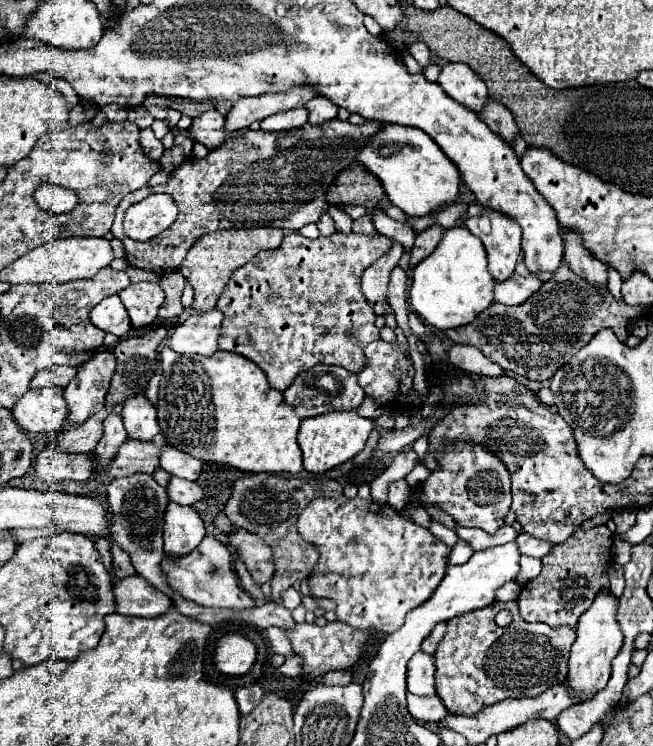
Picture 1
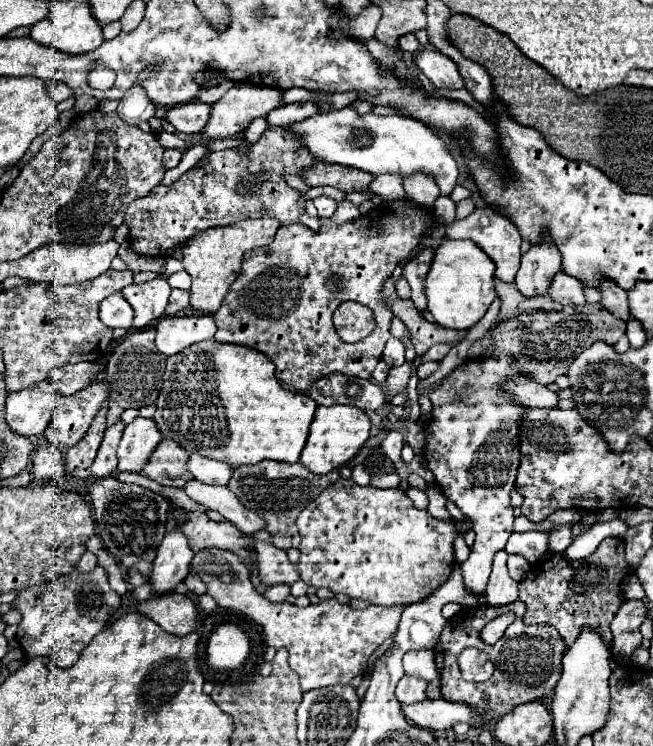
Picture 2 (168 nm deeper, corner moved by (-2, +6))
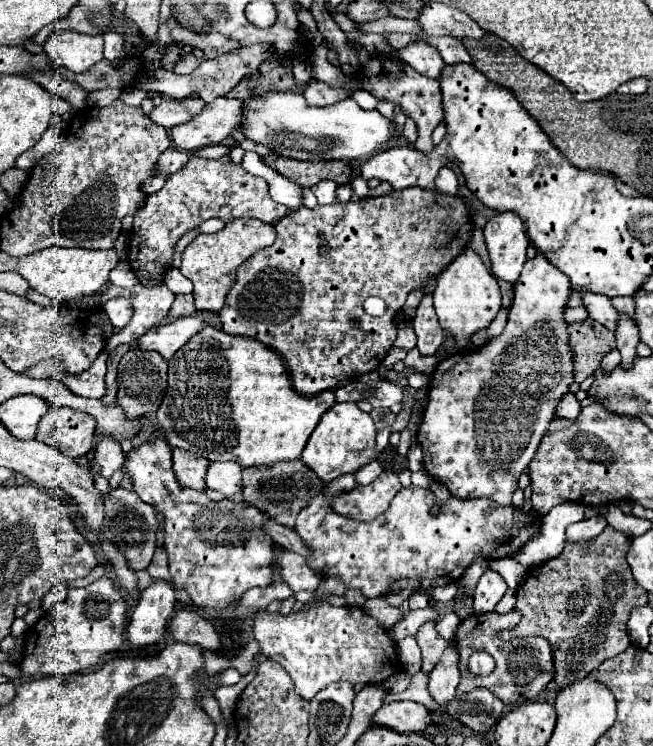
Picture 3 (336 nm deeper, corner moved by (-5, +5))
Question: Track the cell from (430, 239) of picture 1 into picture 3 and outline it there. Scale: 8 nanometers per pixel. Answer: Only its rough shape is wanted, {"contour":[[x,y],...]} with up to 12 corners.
{"contour":[[425,294],[413,318],[417,348],[435,354],[445,332]]}

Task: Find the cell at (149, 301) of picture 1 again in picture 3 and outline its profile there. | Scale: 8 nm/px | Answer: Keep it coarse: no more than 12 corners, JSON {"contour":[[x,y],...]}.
{"contour":[[111,284],[101,302],[113,296],[131,300],[135,314],[125,328],[107,339],[108,354],[133,344],[161,324],[175,300],[165,284]]}

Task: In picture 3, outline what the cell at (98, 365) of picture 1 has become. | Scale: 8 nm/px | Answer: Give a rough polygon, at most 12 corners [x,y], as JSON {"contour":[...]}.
{"contour":[[51,407],[37,440],[81,458],[91,448],[91,414]]}

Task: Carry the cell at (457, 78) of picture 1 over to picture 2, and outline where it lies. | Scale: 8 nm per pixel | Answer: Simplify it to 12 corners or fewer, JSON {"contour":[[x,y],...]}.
{"contour":[[438,49],[418,51],[414,63],[436,89],[462,89],[454,61]]}

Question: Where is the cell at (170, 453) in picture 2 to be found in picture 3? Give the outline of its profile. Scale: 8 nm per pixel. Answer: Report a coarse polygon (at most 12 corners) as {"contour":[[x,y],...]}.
{"contour":[[173,448],[173,472],[181,486],[205,490],[209,460]]}

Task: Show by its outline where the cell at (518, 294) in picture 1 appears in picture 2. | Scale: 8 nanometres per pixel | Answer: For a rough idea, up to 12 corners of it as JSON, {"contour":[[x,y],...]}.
{"contour":[[558,273],[548,295],[562,305],[584,305],[578,279]]}

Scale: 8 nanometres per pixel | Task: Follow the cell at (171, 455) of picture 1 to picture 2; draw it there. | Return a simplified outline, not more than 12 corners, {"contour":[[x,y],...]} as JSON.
{"contour":[[190,455],[188,469],[196,481],[228,485],[230,465]]}

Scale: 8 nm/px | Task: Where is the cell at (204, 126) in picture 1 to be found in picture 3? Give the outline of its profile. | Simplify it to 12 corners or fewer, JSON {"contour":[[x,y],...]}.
{"contour":[[201,98],[163,100],[151,120],[165,130],[193,120],[205,108]]}

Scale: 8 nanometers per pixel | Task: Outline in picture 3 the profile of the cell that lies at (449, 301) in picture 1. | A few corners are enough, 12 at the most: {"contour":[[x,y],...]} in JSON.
{"contour":[[471,248],[437,274],[441,328],[463,346],[501,310],[495,276]]}

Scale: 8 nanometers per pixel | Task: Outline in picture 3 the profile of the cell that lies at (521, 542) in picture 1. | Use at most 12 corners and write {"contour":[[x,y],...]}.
{"contour":[[603,516],[585,518],[569,526],[567,542],[575,544],[601,534]]}

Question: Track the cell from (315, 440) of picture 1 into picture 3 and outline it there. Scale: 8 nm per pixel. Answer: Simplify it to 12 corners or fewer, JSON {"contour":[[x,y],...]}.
{"contour":[[333,404],[301,460],[323,482],[375,458],[375,424]]}

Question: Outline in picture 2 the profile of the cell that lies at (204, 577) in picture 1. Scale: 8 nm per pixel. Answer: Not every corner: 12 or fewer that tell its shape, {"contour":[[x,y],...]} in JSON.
{"contour":[[234,553],[192,565],[288,651],[304,693],[362,675],[404,607],[270,603]]}

